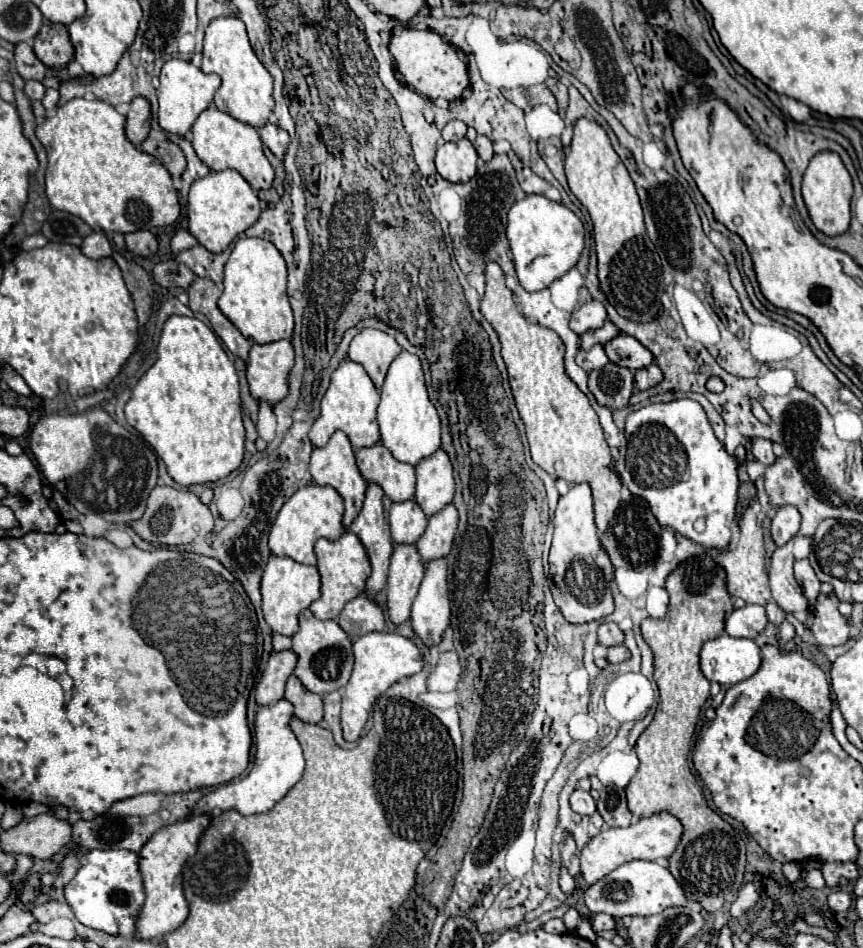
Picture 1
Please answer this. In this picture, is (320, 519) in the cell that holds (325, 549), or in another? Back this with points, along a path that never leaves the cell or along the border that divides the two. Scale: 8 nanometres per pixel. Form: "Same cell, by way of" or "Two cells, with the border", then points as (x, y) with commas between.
Two cells, with the border (317, 565), (314, 550), (315, 543), (320, 538), (337, 540), (347, 531)

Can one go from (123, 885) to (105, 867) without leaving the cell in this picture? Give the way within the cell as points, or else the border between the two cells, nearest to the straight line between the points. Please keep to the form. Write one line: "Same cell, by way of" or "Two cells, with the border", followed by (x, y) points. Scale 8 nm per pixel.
Same cell, by way of (116, 876)

